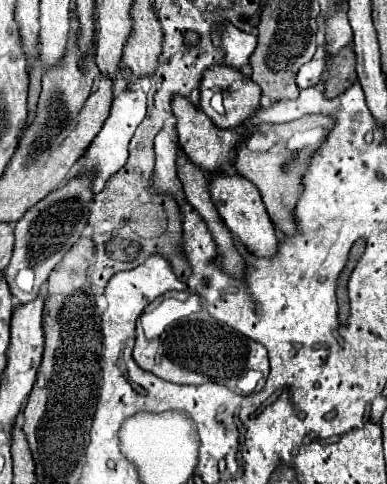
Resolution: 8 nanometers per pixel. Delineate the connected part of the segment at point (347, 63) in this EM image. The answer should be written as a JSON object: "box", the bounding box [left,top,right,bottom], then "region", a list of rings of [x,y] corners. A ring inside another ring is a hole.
{"box":[324,46,358,98],"region":[[[350,46],[342,48],[326,68],[326,78],[324,78],[324,96],[326,98],[336,98],[346,88],[350,88],[358,78],[356,78],[356,56]]]}

